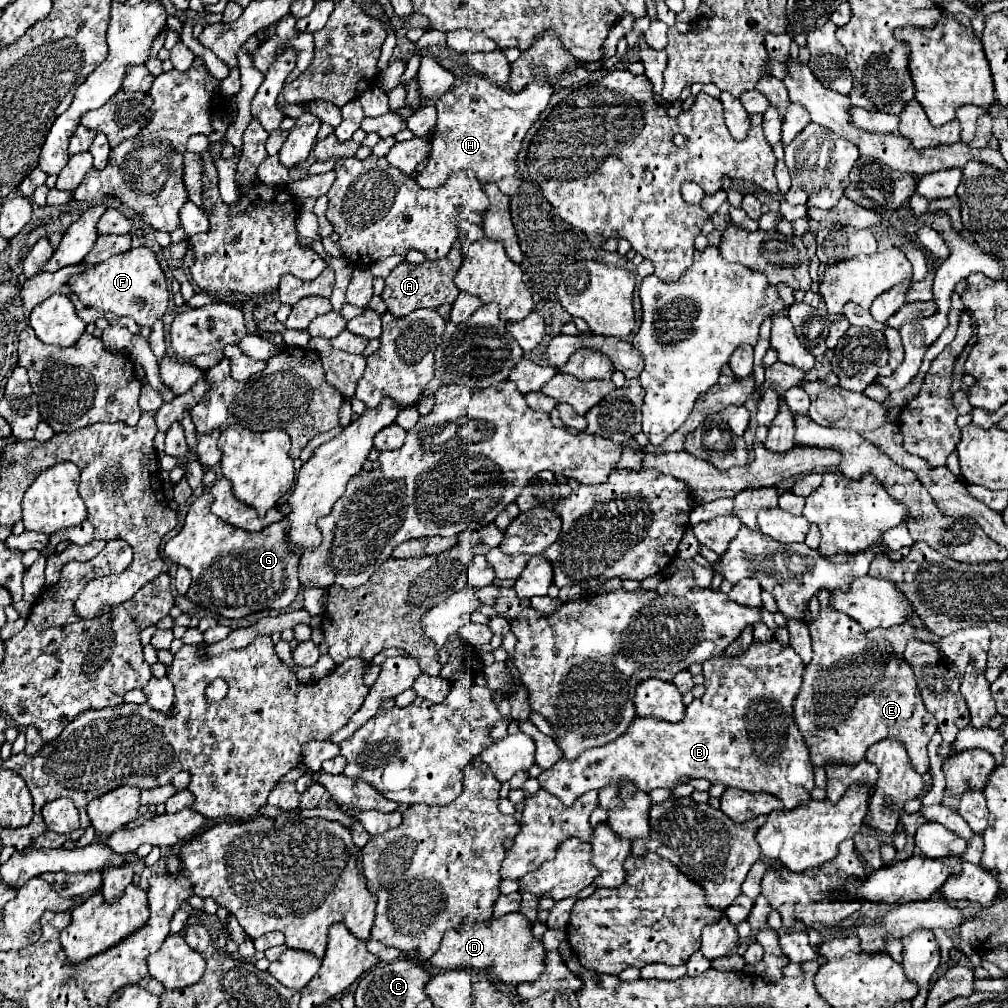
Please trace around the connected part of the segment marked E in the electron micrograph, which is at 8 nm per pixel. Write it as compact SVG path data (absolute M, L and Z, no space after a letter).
M820 592L818 600L820 600L818 618L816 620L810 620L808 616L804 618L810 628L814 656L812 656L812 662L804 670L804 684L794 702L794 718L796 718L798 730L802 732L810 748L812 764L820 768L826 768L828 764L836 764L836 762L854 766L864 758L868 746L886 738L896 738L906 746L910 762L918 770L918 774L928 772L926 746L932 734L936 732L936 720L924 708L912 668L904 660L898 660L892 648L870 648L864 638L864 630L858 622L850 620L850 616L846 614L840 614L828 608L826 592Z

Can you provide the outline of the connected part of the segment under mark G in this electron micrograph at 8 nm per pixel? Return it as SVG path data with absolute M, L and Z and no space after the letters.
M210 492L194 498L194 502L188 506L182 530L164 546L166 558L178 566L186 566L192 574L192 584L186 594L188 600L224 618L242 618L250 612L260 612L266 608L288 608L300 588L300 556L292 556L288 544L284 542L288 520L284 518L274 522L260 532L246 532L214 516L210 512L212 500L214 498Z

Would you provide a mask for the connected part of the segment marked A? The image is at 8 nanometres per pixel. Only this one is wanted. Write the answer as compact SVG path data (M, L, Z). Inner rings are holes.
M455 242L448 255L443 259L426 260L416 266L412 266L408 262L400 262L386 278L384 290L380 294L388 312L392 312L394 316L406 316L418 308L436 310L442 304L452 304L460 292L458 286L454 284L454 276L459 270L462 260L461 243Z

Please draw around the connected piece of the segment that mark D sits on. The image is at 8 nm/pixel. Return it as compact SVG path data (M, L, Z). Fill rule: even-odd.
M510 912L502 918L492 918L486 922L464 924L460 930L448 930L442 938L438 952L430 958L430 964L440 970L472 968L492 976L506 986L532 984L544 970L544 946L532 938L532 924L522 912Z

